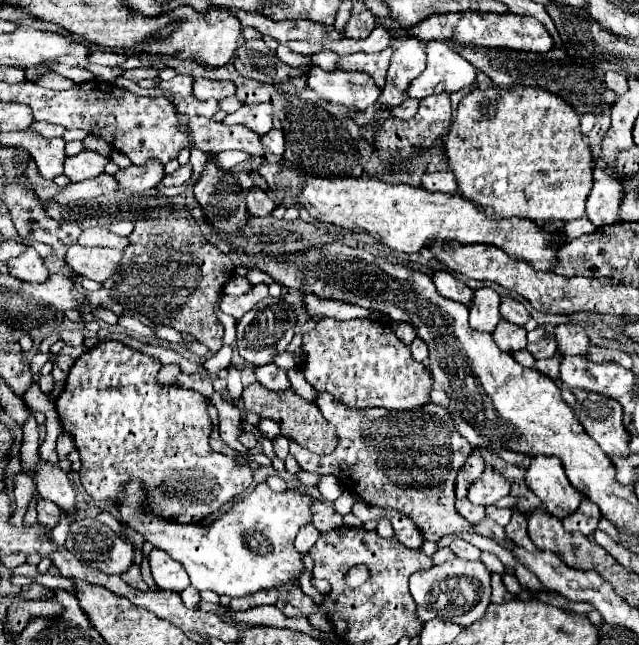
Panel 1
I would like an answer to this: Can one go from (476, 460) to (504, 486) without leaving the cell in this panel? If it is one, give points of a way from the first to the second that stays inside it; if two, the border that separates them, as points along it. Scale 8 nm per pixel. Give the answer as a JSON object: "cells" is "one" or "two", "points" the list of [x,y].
{"cells":"two","points":[[467,498],[467,492],[470,490],[471,484],[474,484],[475,480],[478,480],[482,476],[482,473],[486,470],[487,466]]}

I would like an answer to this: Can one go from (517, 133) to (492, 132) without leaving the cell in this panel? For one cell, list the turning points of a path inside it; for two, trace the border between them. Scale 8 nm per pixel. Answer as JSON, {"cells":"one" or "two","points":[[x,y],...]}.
{"cells":"one","points":[[511,128]]}

